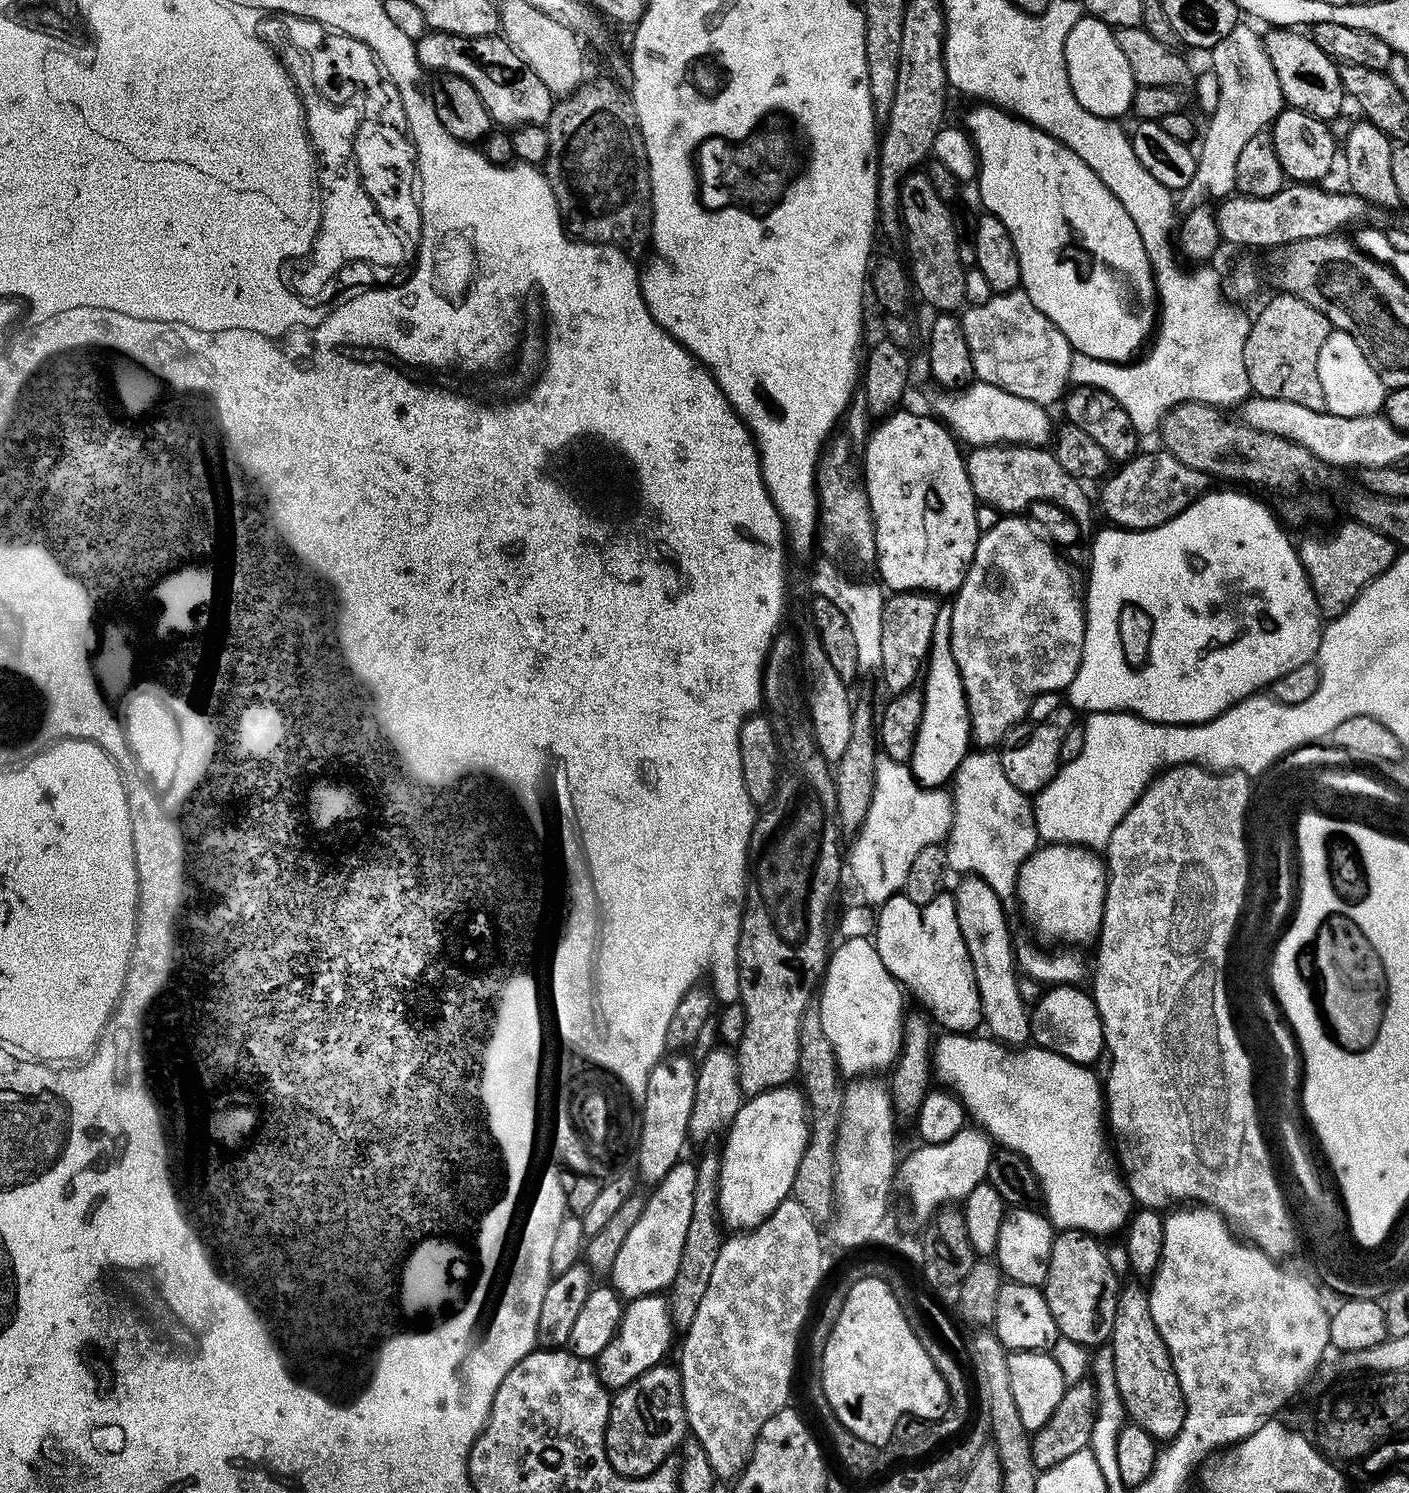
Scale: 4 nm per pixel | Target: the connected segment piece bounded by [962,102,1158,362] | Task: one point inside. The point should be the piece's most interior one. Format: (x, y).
(1081, 262)

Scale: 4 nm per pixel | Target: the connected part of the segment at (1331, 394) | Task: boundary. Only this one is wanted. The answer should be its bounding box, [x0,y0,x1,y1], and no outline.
[1318,330,1386,416]

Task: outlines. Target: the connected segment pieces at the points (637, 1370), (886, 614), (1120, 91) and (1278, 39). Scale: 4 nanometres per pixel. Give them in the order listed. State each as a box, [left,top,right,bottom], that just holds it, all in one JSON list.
[[594,1295,674,1390],[880,592,940,693],[1066,14,1138,119],[1262,26,1346,122]]

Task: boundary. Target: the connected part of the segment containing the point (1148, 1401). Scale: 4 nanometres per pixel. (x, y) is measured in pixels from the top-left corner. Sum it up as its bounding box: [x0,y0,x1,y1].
[1108,1280,1185,1442]

